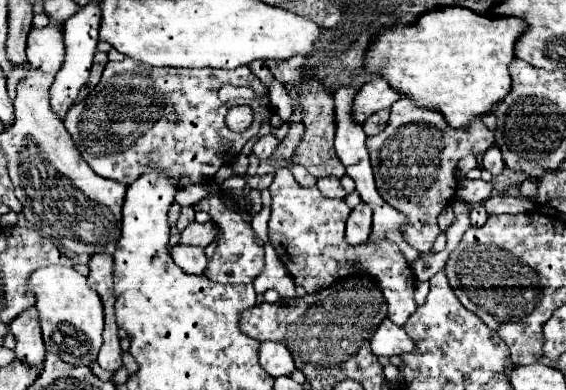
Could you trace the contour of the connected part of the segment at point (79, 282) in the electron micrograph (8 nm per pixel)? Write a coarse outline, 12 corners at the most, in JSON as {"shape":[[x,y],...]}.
{"shape":[[73,267],[37,269],[45,349],[91,365],[103,305]]}

